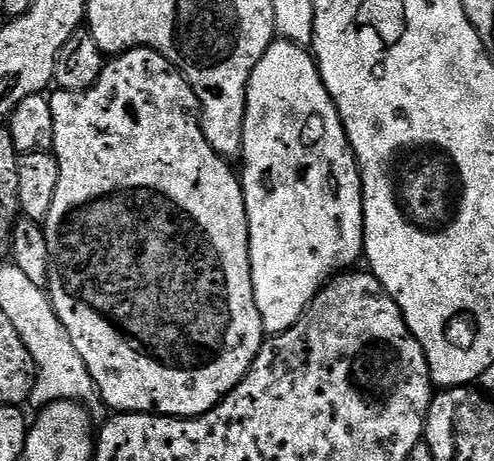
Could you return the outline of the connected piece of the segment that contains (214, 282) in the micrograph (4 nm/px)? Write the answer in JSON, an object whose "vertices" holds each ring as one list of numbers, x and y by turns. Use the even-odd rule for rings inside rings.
{"vertices":[[130,49,127,53,112,56,91,89,80,93,59,89,50,94,49,100,55,124,53,152,61,167,53,207,41,223,51,256,51,276,45,289,51,298,53,311,57,319,61,319,65,331,69,331,69,339,73,347,77,347,77,355,85,359,85,367,89,369,100,402,115,409,111,411,116,414,153,413,161,417,182,418,205,415,239,386,265,340,261,311,257,311,253,295,249,227,240,174,236,170,234,173,227,166,230,164,220,153,213,151,205,139,199,100,183,70,156,49]]}

